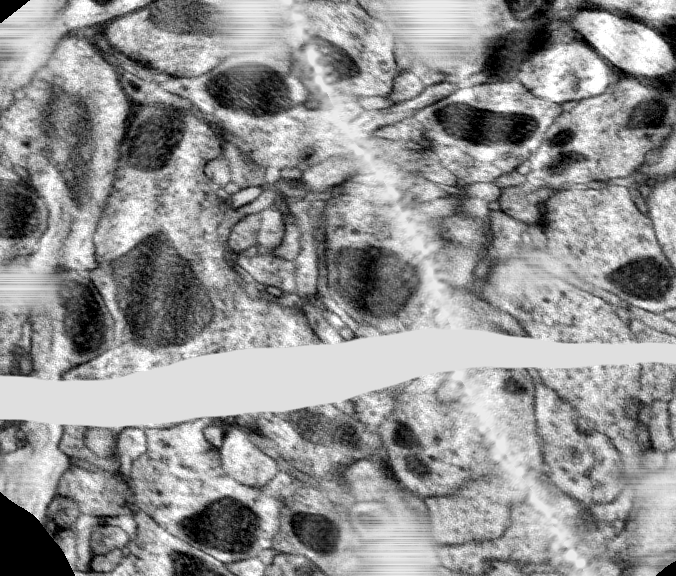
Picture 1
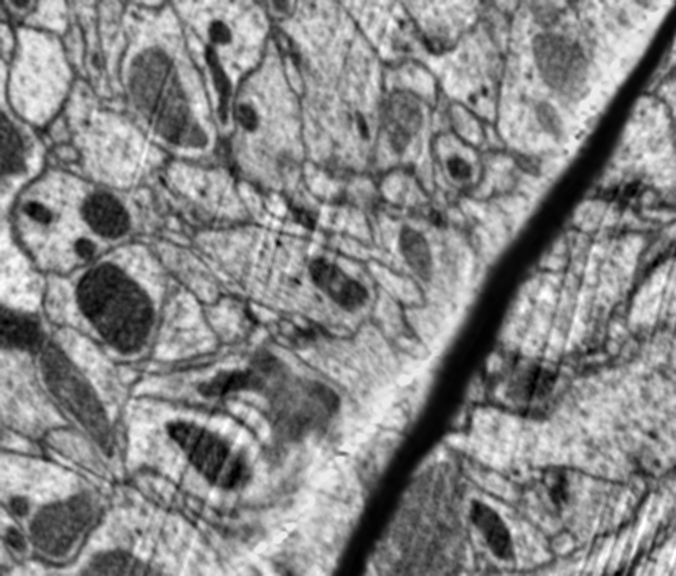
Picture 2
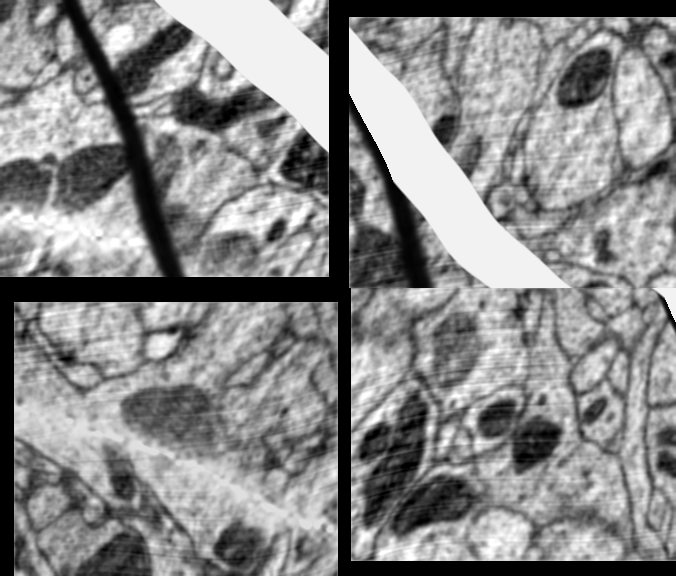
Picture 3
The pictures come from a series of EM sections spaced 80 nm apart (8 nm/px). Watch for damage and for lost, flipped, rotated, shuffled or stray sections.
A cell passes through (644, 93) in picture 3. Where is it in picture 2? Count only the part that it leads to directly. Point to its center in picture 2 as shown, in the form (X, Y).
(41, 77)

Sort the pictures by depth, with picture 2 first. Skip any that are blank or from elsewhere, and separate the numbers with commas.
2, 1, 3

